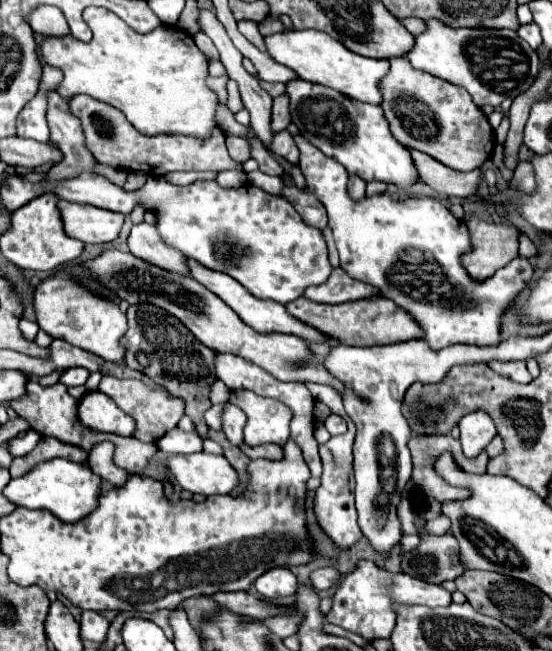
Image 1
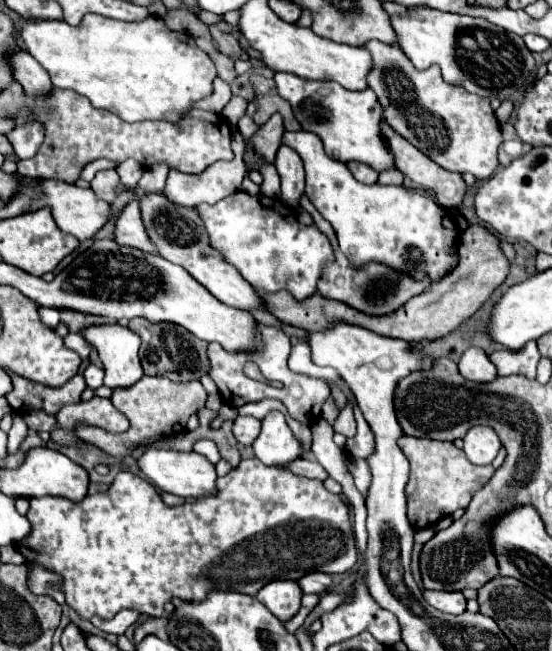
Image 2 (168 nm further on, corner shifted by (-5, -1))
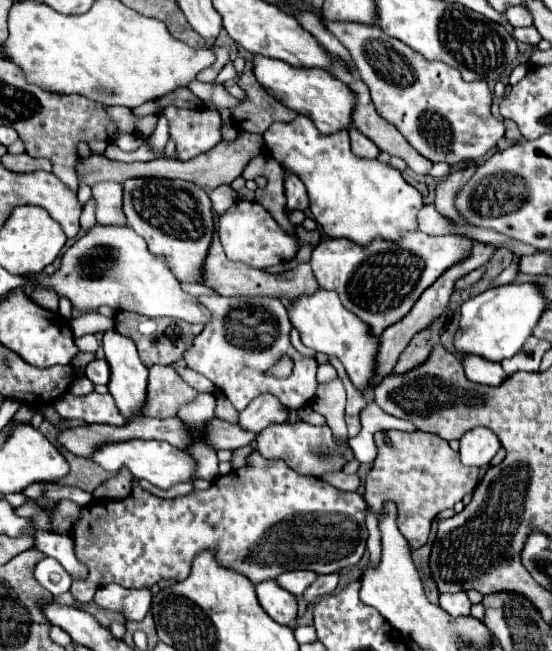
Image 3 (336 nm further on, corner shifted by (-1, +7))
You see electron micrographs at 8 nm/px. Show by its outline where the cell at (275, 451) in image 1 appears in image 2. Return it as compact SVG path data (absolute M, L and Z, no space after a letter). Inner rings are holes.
M297 459L297 461L291 461L289 465L283 465L285 469L289 469L291 473L295 475L303 475L303 477L313 477L313 479L319 479L323 481L327 477L325 469L321 465L317 465L317 461L311 459Z

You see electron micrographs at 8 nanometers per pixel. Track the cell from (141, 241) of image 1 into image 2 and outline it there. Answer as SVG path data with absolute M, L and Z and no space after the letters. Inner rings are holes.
M131 201L123 213L117 219L117 227L115 227L115 241L123 247L137 247L145 253L155 253L157 249L153 245L153 241L149 241L149 235L145 233L145 225L141 221L141 209L139 209L139 201Z

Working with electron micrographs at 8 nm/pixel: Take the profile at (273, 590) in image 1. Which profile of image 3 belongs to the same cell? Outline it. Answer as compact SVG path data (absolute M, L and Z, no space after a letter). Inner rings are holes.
M265 581L255 585L257 597L265 613L275 619L281 625L291 625L291 621L297 619L297 599L291 593L285 593L285 589L277 587L275 581Z

